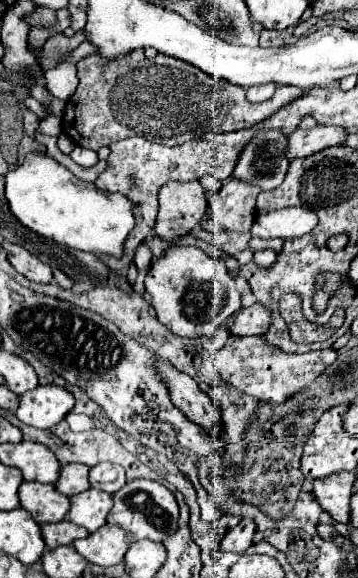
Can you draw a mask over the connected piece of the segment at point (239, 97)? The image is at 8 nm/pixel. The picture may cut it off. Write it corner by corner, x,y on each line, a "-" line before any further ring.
132,51
132,55
126,55
124,59
116,59
116,63
100,63
96,55
88,55
82,61
78,61
78,89
68,99
64,117
62,117
62,131
72,139
78,147
88,147
92,151
98,151
104,145
110,145
120,139
128,137
144,137
152,143
160,143
166,147
174,147
192,139
198,139
200,135
212,131
212,133
228,133
228,131
240,131
246,127
252,127
254,123
260,123
268,119
272,113
276,113
284,103
290,103
292,99
298,99
306,93
306,89
300,87
276,87
276,93
264,101
264,103
250,103
246,101
246,91
242,87
230,85
222,79
212,79
198,67
184,63
180,59
172,59
170,55
156,55
148,59
144,51

